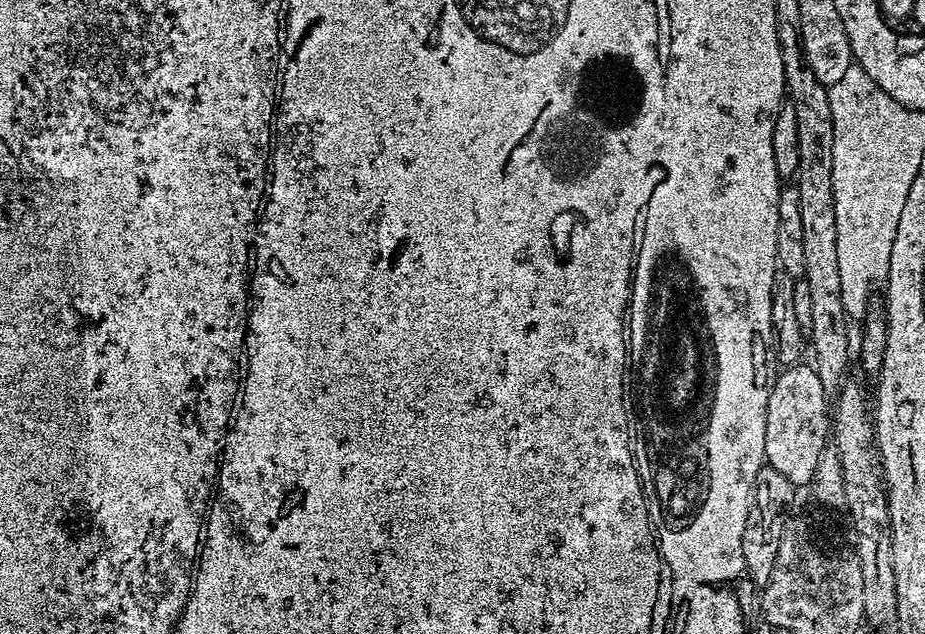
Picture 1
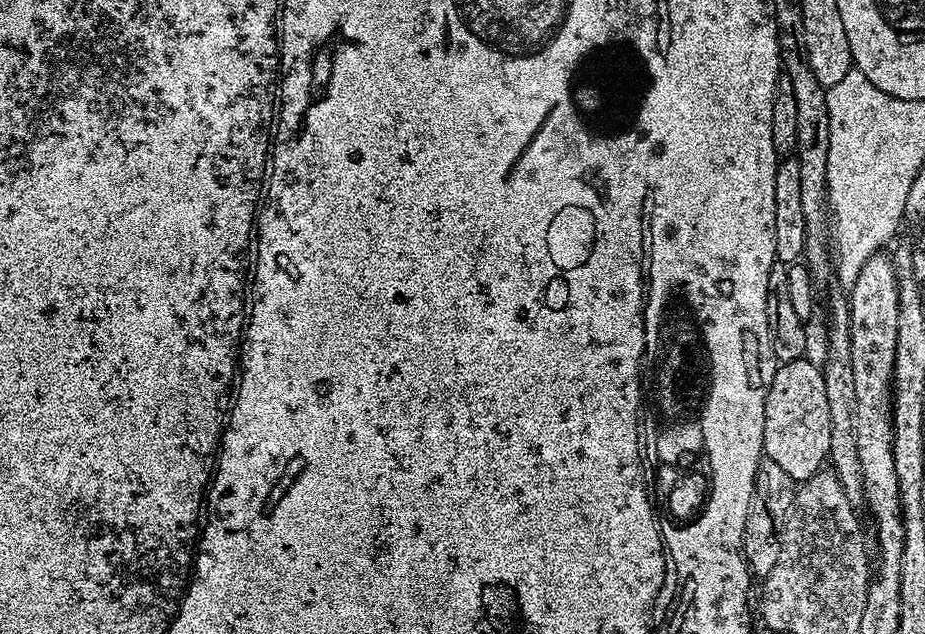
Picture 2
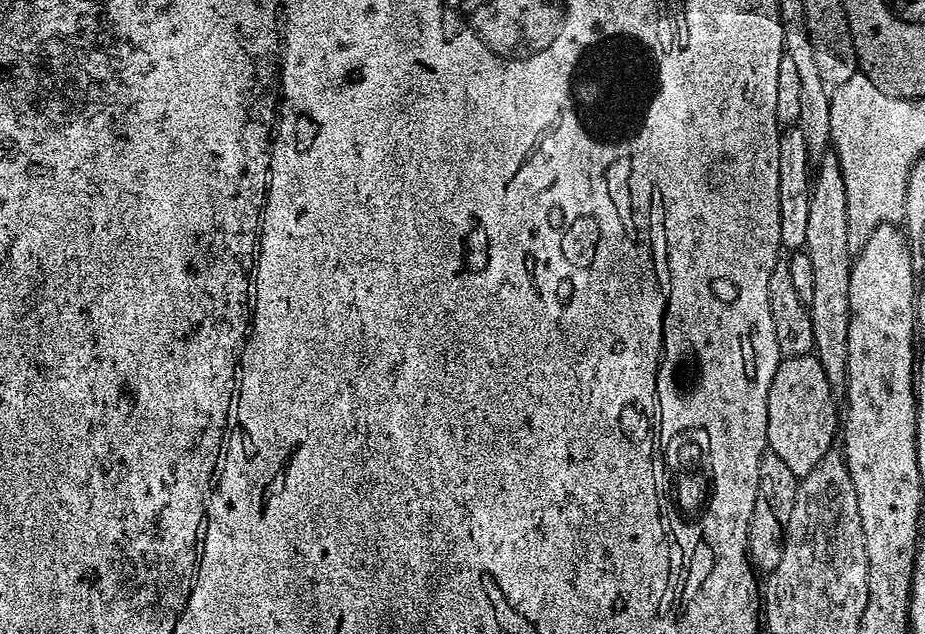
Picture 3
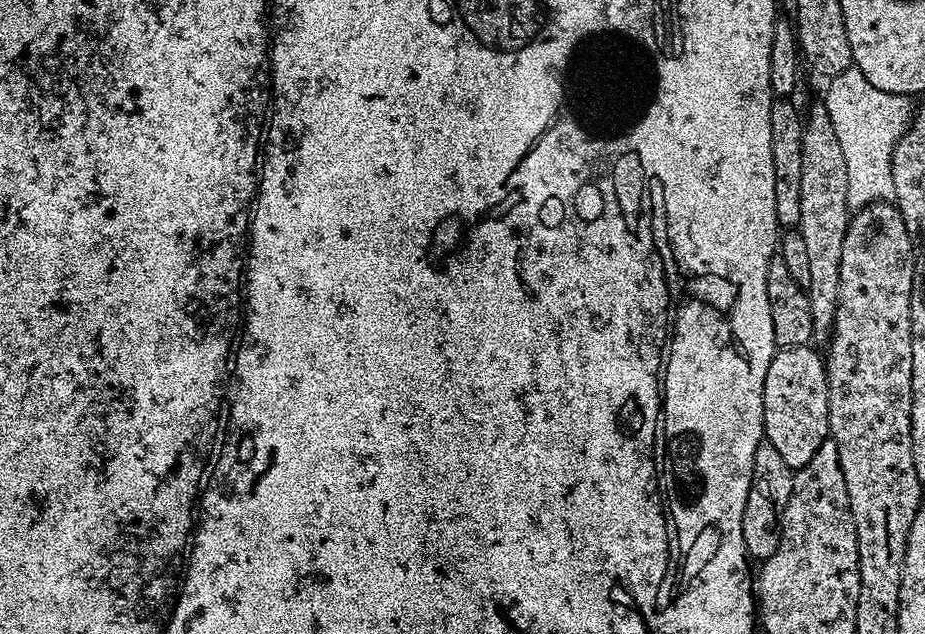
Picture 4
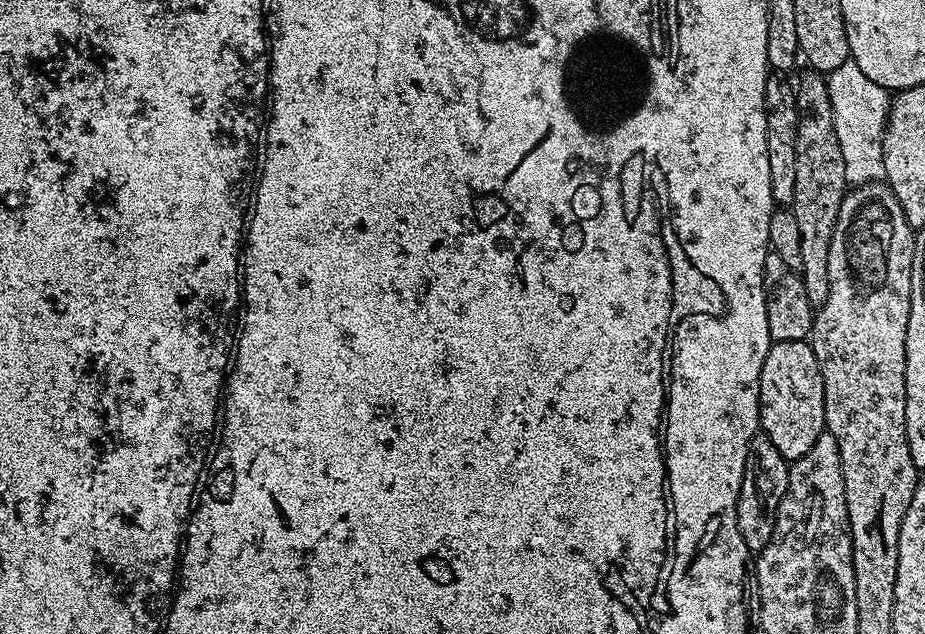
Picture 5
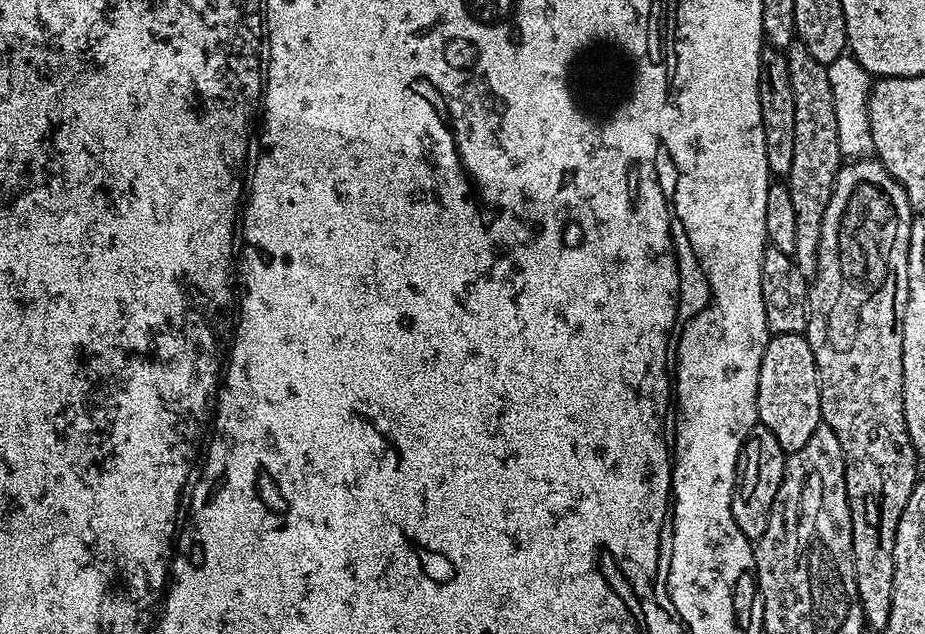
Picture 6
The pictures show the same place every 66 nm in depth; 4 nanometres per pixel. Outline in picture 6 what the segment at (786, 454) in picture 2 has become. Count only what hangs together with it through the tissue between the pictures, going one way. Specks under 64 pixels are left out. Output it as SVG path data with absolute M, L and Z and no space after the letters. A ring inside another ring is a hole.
M778 334L768 341L758 374L756 414L786 454L802 450L820 423L820 379L807 335Z

